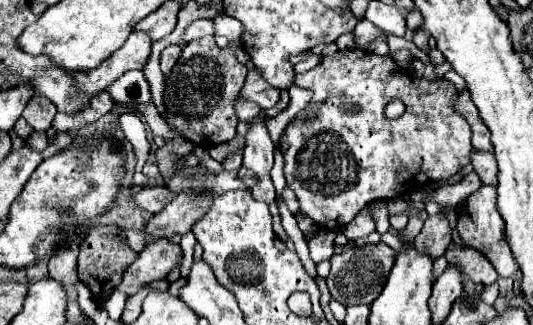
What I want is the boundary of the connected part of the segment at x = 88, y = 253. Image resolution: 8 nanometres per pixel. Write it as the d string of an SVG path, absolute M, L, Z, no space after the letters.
M117 226L91 228L91 234L87 234L87 238L81 244L77 272L79 272L79 280L89 288L95 302L103 302L119 286L123 272L135 260L135 256L137 254L127 244L123 244L119 240L119 228Z

